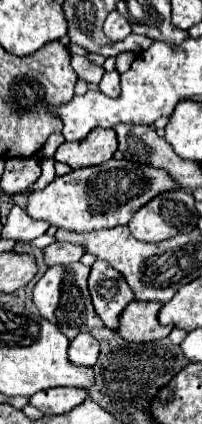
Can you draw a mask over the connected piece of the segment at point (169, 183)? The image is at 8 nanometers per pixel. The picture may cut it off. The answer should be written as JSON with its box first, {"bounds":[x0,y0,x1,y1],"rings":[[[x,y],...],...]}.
{"bounds":[25,158,179,232],"rings":[[[113,158],[101,166],[87,166],[71,170],[65,176],[57,176],[43,190],[35,190],[29,194],[25,210],[35,220],[45,220],[51,226],[73,232],[107,230],[125,226],[133,218],[133,214],[159,192],[177,188],[179,186],[163,170]]]}

